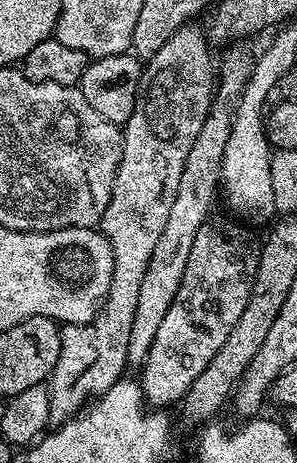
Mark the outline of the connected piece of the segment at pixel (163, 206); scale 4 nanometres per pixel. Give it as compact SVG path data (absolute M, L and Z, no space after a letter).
M188 25L186 27L179 27L175 30L174 33L169 37L169 41L165 41L165 45L161 45L161 49L157 49L157 53L151 59L146 60L145 66L143 68L143 76L141 77L141 81L139 82L139 97L135 100L135 108L133 109L133 113L129 117L129 121L125 124L122 124L121 130L123 133L123 152L121 153L121 161L119 162L119 168L117 169L117 173L115 174L115 183L111 186L111 200L109 201L109 205L105 209L105 213L103 214L103 221L101 224L101 235L102 238L107 240L107 246L112 249L112 277L107 284L107 298L103 300L98 315L95 316L94 319L89 323L69 323L66 324L60 330L59 336L61 337L61 357L57 357L57 365L53 369L53 373L51 374L51 378L49 382L46 384L47 392L49 393L49 397L51 398L51 409L52 412L59 413L59 411L71 411L67 413L78 413L84 408L88 406L92 401L99 398L103 392L107 391L111 388L111 386L115 383L118 383L120 379L124 378L125 372L123 371L126 367L129 367L129 360L127 357L127 346L129 345L129 329L133 329L133 313L137 313L137 293L141 293L141 277L145 277L145 269L149 265L149 261L153 257L153 249L157 249L157 241L161 238L161 233L165 229L165 220L169 218L169 209L173 209L173 197L177 197L177 185L181 185L181 169L185 169L185 157L189 157L189 149L193 149L193 141L197 141L197 133L201 133L201 125L205 121L205 117L209 113L209 109L211 108L211 104L213 102L213 92L217 86L217 71L213 66L213 59L211 63L211 51L212 48L209 46L208 40L205 38L204 32L202 30L199 31L195 28L195 25Z

